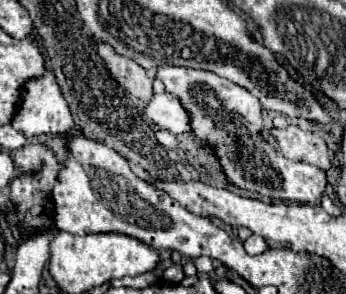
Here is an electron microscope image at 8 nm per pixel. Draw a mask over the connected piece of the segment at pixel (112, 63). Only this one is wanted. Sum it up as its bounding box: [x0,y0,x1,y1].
[98,41,154,101]

